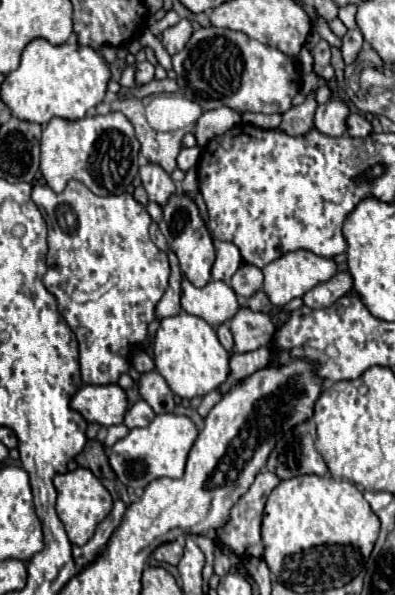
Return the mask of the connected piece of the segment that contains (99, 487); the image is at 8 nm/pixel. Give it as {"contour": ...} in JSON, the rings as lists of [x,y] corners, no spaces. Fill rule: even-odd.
{"contour":[[[77,468],[73,472],[55,476],[55,488],[57,488],[57,516],[63,522],[71,544],[83,546],[93,536],[97,524],[111,512],[113,506],[111,494],[105,490],[99,478],[93,476],[93,472],[87,468]]]}

